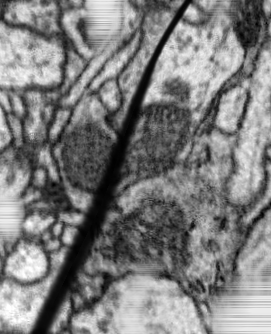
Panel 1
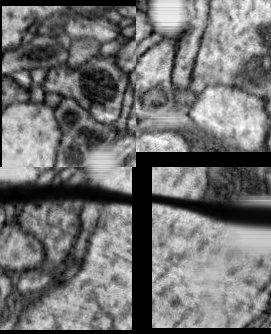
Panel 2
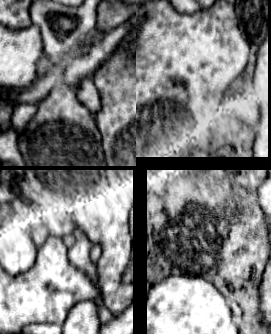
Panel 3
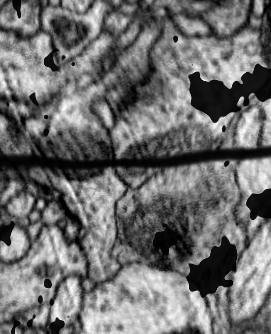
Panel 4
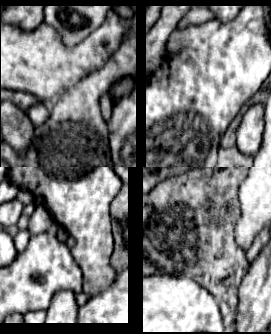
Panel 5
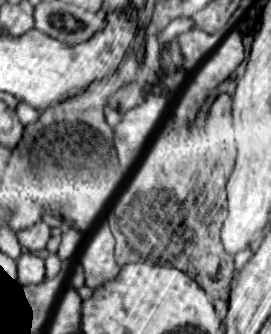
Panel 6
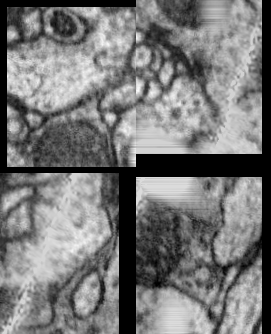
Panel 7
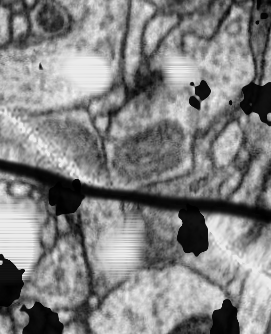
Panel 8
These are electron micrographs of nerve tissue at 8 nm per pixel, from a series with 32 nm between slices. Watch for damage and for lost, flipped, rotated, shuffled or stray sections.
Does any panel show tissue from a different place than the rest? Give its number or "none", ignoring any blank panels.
2

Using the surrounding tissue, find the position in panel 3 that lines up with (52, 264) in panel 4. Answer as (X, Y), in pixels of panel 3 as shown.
(61, 283)

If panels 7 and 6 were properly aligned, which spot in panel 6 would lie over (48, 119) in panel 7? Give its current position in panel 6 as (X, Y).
(41, 115)

